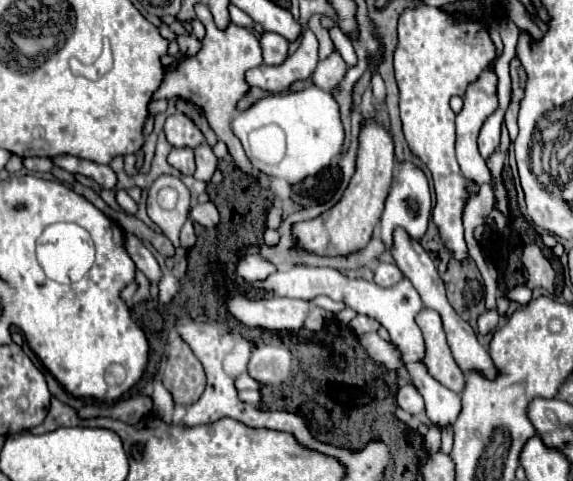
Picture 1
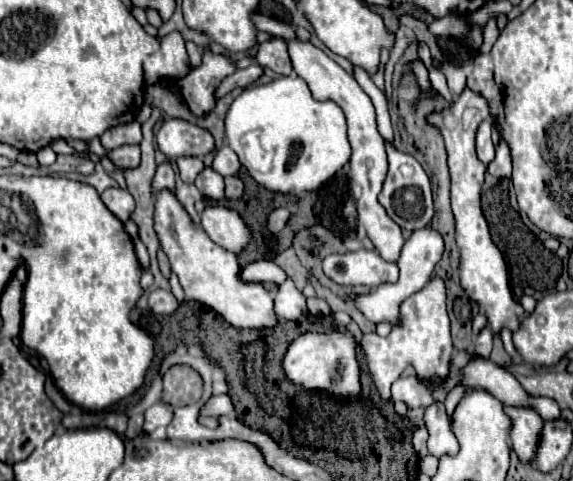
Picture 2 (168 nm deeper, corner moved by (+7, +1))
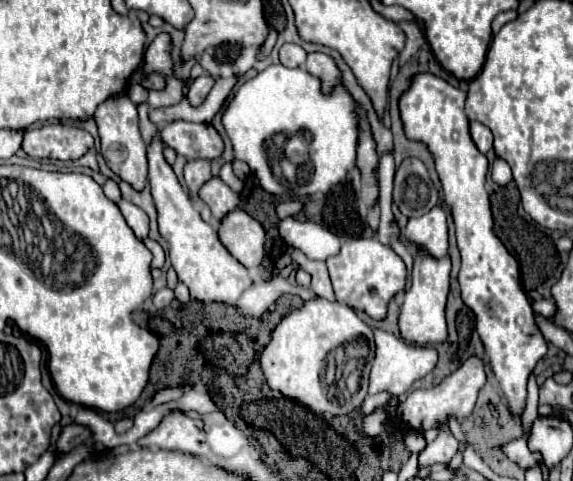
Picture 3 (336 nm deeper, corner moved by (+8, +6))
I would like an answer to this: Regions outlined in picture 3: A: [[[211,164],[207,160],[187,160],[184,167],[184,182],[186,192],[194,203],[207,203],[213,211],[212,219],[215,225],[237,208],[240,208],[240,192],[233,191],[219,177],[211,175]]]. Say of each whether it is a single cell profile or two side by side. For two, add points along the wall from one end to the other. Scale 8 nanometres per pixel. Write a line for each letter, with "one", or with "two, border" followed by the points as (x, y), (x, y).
A: two, border (212, 177), (198, 190), (199, 202)

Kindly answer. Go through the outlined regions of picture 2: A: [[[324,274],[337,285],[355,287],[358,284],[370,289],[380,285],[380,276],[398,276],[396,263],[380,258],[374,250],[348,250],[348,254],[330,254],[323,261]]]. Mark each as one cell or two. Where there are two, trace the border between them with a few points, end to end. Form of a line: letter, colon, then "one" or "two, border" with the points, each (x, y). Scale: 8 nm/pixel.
A: one

